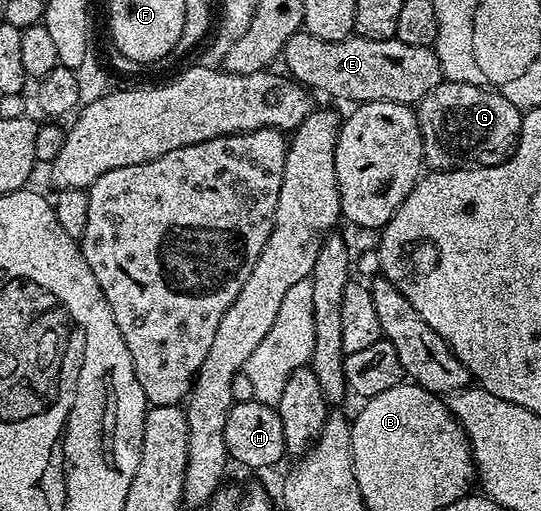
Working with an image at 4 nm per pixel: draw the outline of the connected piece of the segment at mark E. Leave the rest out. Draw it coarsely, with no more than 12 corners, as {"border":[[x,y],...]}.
{"border":[[303,30],[280,60],[338,100],[417,106],[444,83],[433,47]]}

